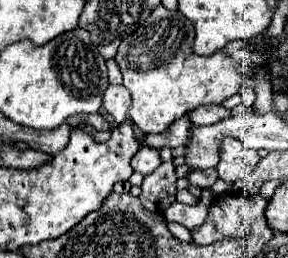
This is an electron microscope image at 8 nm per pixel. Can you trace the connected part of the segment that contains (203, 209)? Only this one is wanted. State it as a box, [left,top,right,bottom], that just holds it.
[165,191,213,231]

